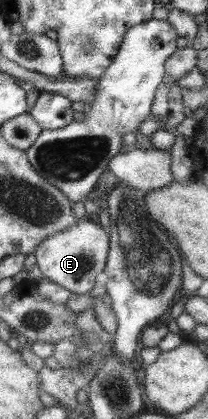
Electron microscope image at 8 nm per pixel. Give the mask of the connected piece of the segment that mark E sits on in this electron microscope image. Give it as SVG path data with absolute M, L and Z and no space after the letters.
M88 216L81 218L70 229L45 239L36 247L33 255L42 277L72 294L86 295L92 290L94 278L105 268L108 250L109 239L106 230L102 229L94 218Z

